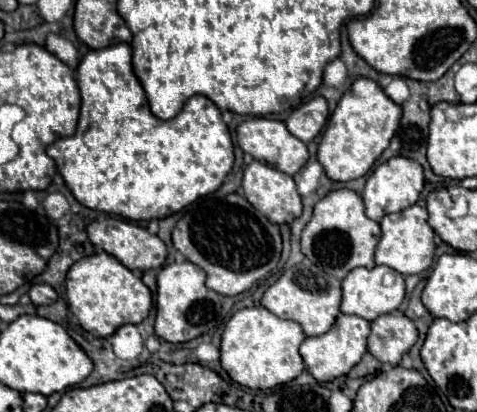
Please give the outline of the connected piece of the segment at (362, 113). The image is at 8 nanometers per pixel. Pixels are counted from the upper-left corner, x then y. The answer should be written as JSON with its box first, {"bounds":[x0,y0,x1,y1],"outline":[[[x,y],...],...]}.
{"bounds":[318,77,402,181],"outline":[[[358,77],[352,87],[342,95],[336,111],[332,113],[324,133],[322,133],[322,141],[318,147],[318,161],[324,165],[324,171],[330,179],[334,181],[352,181],[358,179],[362,175],[366,175],[370,171],[370,167],[374,165],[374,161],[382,155],[382,151],[390,145],[390,139],[394,137],[398,125],[402,119],[402,107],[396,105],[384,91],[382,87],[368,79],[368,77]]]}

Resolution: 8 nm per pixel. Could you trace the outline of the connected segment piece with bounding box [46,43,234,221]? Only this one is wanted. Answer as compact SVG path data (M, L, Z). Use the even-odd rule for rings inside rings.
M128 43L90 51L78 65L78 87L82 93L78 129L72 137L62 137L48 145L46 153L56 161L60 175L82 205L132 221L164 219L196 199L214 193L230 173L234 147L220 109L208 97L194 95L174 119L162 121L152 115L146 93L132 71L132 47Z

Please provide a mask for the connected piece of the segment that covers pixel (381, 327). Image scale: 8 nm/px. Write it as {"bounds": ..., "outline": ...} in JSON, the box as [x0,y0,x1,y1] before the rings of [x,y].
{"bounds":[368,313,418,365],"outline":[[[404,313],[380,315],[372,321],[372,333],[368,337],[368,351],[388,365],[398,365],[402,355],[418,341],[418,329]]]}

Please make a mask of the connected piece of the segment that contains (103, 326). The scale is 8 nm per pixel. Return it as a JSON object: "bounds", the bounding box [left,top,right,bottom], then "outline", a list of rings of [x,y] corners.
{"bounds":[66,251,152,337],"outline":[[[104,251],[80,259],[70,267],[66,277],[66,301],[80,325],[94,337],[110,337],[120,325],[140,323],[152,309],[152,293],[142,279]]]}

